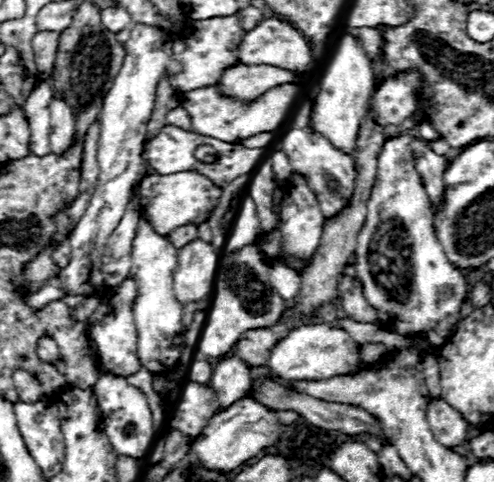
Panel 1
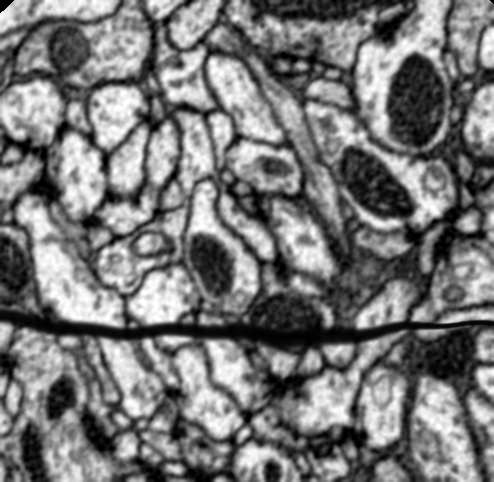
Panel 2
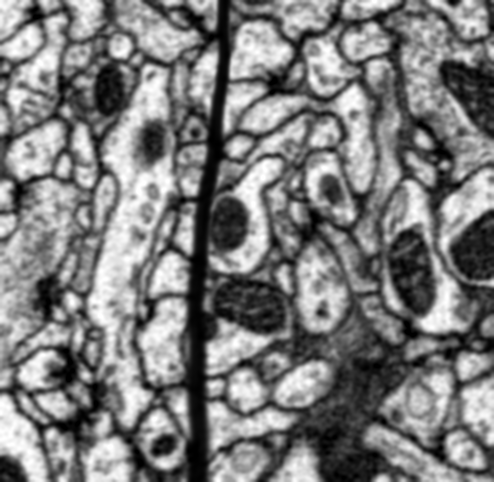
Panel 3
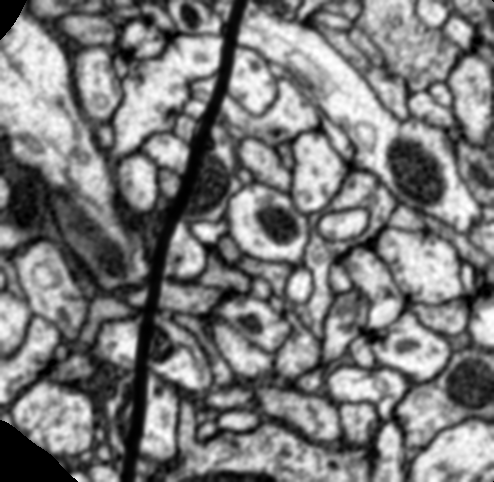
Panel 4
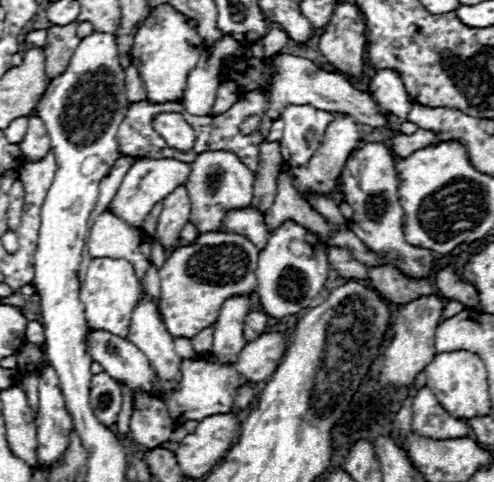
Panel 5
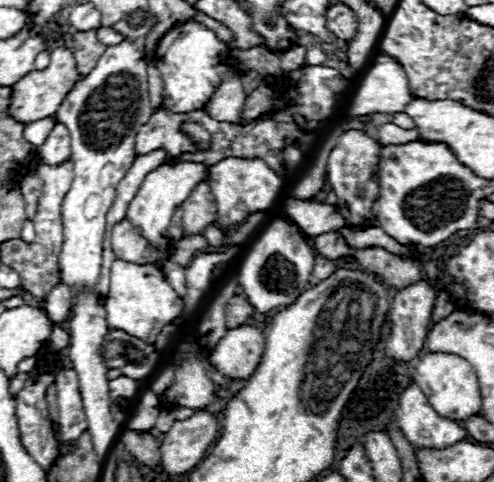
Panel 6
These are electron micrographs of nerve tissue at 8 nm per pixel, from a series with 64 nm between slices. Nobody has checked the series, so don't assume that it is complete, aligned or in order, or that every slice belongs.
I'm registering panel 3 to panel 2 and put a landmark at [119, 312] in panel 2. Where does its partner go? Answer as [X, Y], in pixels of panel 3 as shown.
[167, 202]

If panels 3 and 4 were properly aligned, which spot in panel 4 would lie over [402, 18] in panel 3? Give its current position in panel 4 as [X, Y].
[352, 475]

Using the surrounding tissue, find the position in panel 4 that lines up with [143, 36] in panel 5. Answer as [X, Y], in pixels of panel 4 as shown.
[445, 254]

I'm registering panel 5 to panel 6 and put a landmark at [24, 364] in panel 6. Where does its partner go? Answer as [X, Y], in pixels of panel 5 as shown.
[6, 363]

